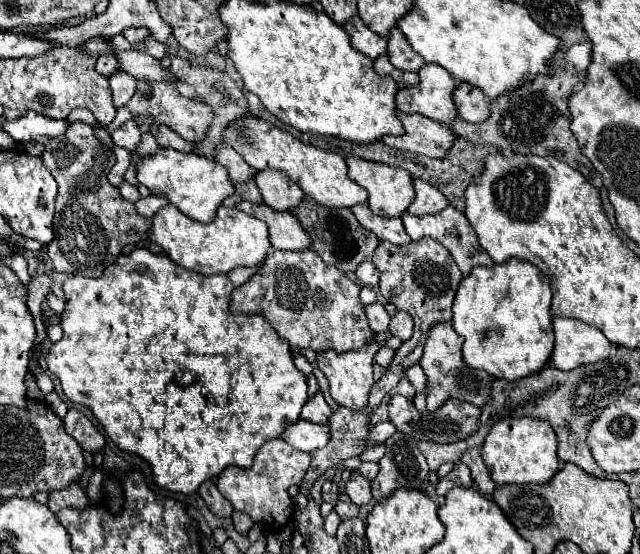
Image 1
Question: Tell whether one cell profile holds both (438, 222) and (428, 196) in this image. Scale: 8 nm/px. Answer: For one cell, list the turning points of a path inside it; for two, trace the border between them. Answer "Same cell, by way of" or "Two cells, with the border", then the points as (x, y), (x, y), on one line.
Two cells, with the border (408, 212), (411, 215), (427, 216), (428, 214), (439, 213), (439, 211), (443, 211), (443, 209), (446, 209), (448, 206), (450, 206)

